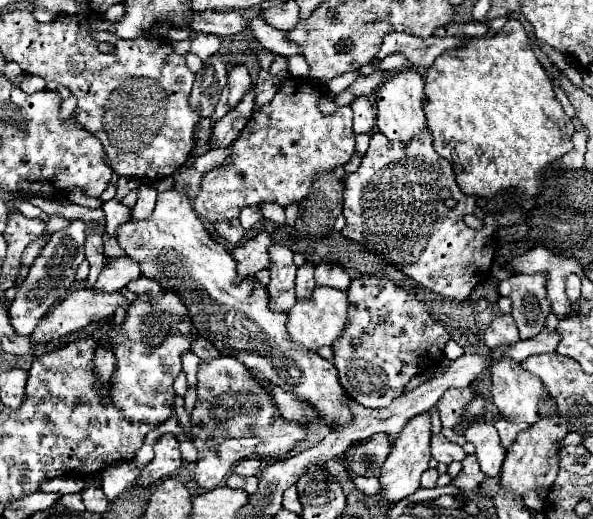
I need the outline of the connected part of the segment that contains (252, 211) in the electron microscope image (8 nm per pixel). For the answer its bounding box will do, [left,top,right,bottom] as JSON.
[240,207,260,229]

